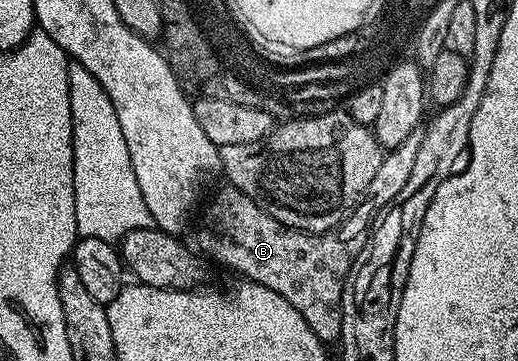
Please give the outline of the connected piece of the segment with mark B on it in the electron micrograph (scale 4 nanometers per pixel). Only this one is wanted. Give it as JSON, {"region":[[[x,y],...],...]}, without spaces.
{"region":[[[226,185],[224,189],[210,200],[209,207],[201,218],[196,249],[206,259],[214,258],[219,265],[242,274],[242,279],[271,288],[271,292],[279,292],[279,296],[283,296],[283,300],[287,300],[287,304],[291,304],[291,308],[295,308],[295,312],[299,312],[299,316],[307,320],[307,328],[311,328],[311,332],[315,332],[321,342],[336,343],[341,337],[341,293],[353,262],[365,247],[363,236],[357,236],[363,220],[357,220],[357,214],[353,210],[349,214],[355,220],[347,226],[343,234],[339,232],[331,238],[329,230],[324,230],[321,234],[306,234],[303,230],[292,230],[290,226],[284,226],[282,222],[275,220],[275,216],[263,212],[263,208],[259,208],[259,204],[251,200],[251,196],[239,192],[234,186]]]}

